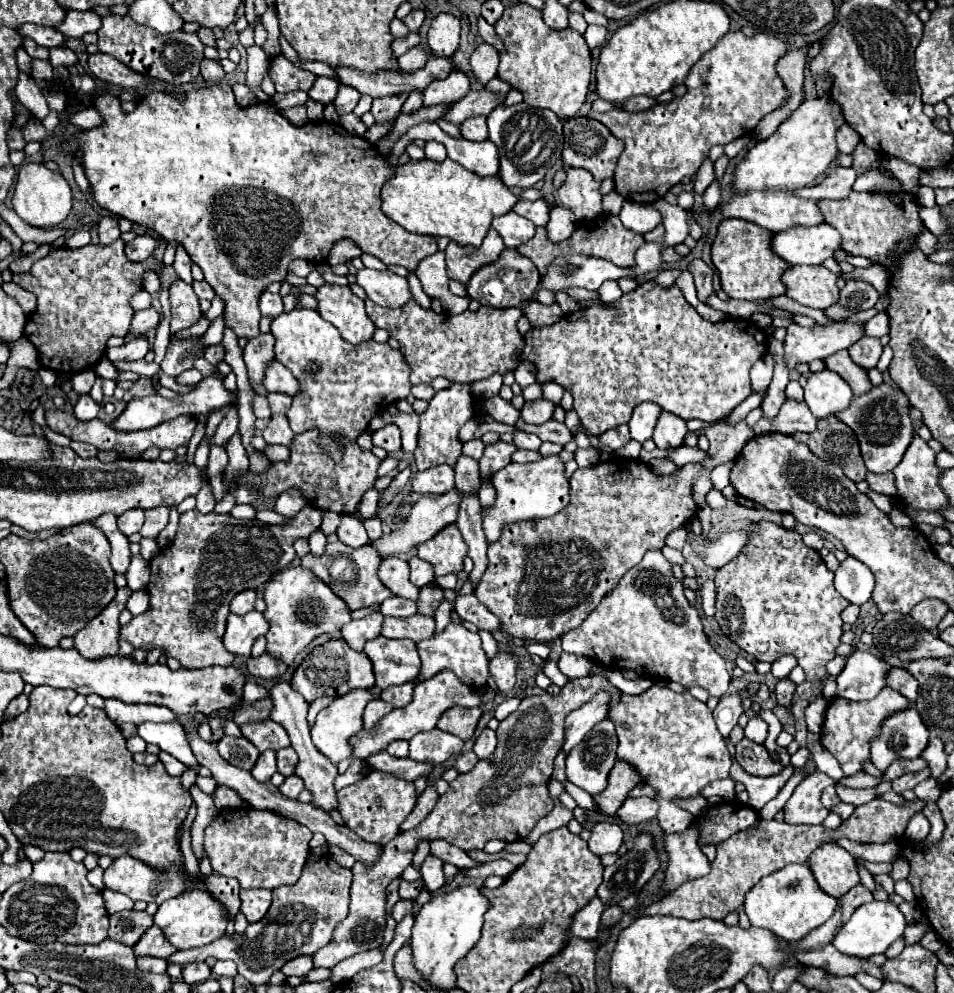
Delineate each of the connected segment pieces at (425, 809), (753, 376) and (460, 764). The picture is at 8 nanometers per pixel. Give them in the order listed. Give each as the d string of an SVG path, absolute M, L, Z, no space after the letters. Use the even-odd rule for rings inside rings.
M428 785L426 791L420 795L420 799L418 799L414 811L412 811L412 813L406 817L406 821L400 825L400 831L408 831L408 829L420 825L420 821L422 821L422 819L432 811L432 807L436 805L438 797L440 797L440 795L434 791L434 787Z
M764 355L762 359L758 359L752 365L752 369L750 369L750 381L752 381L752 389L754 391L764 391L770 385L772 367L774 367L774 361L770 359L770 355Z
M464 751L458 755L458 759L454 761L454 767L458 773L468 773L474 769L474 765L478 763L478 757L472 751Z

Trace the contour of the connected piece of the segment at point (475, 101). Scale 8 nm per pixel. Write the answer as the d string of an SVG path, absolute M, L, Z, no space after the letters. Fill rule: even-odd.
M488 89L470 91L466 97L462 97L456 103L452 103L452 107L444 115L444 119L454 123L454 125L460 125L468 117L490 115L490 111L496 109L498 105L502 105L504 99L506 99L506 95L496 95L496 93L488 91Z

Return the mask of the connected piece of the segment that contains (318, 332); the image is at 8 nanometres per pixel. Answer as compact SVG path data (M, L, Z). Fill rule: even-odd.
M294 309L290 313L282 313L272 321L272 333L276 337L274 353L276 359L288 367L294 377L300 383L300 393L294 395L294 401L288 409L288 421L292 425L294 433L304 433L310 429L318 429L322 433L322 445L324 449L330 449L330 455L340 461L338 443L332 437L348 437L356 439L364 429L368 429L368 423L378 411L384 411L392 403L406 399L410 393L410 377L408 377L408 363L400 357L400 351L392 349L388 343L376 343L376 341L364 341L360 345L346 343L338 329L324 321L320 315L314 313L314 309Z

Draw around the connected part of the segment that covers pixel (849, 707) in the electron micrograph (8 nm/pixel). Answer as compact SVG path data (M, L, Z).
M884 687L874 699L870 701L832 701L826 717L824 717L824 725L822 725L822 733L820 733L820 743L838 759L844 775L856 775L862 773L864 761L870 761L868 757L868 741L878 733L880 723L884 721L884 717L888 717L890 713L894 713L896 709L906 709L910 703L906 697L902 697L900 693L896 693L890 687Z

